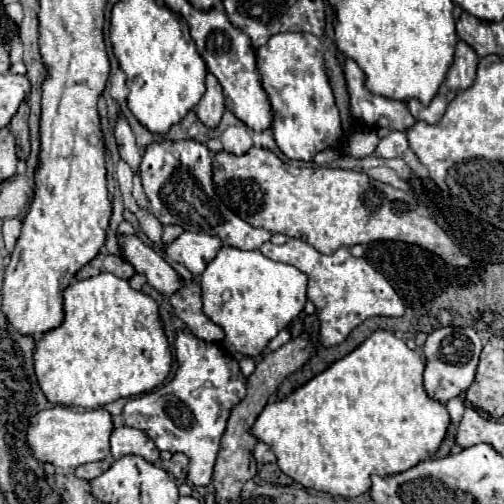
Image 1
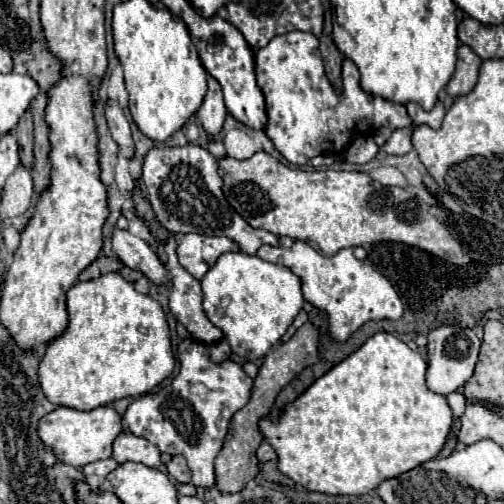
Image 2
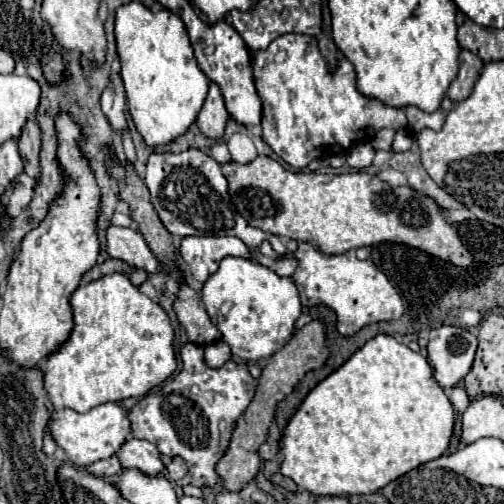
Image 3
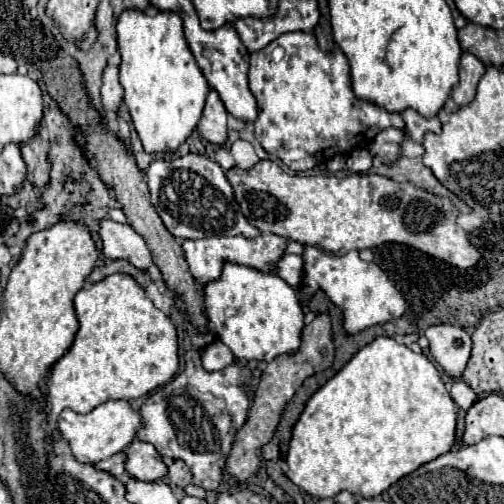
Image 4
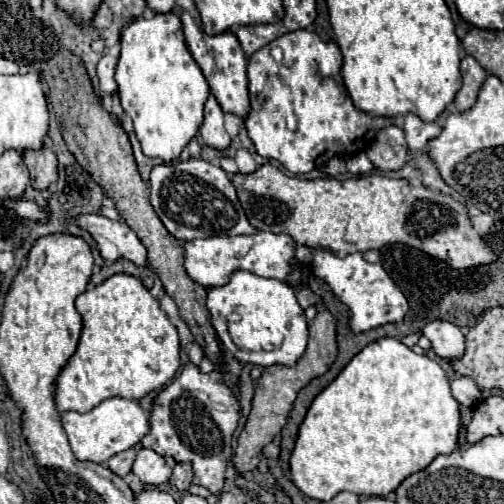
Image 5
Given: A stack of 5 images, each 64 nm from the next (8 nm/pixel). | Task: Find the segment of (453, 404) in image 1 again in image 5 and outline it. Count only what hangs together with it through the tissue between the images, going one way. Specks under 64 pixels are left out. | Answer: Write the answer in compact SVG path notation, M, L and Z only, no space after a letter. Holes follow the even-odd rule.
M466 376L452 380L452 396L458 400L460 406L466 406L466 408L472 408L482 400L482 392L476 388L474 380Z

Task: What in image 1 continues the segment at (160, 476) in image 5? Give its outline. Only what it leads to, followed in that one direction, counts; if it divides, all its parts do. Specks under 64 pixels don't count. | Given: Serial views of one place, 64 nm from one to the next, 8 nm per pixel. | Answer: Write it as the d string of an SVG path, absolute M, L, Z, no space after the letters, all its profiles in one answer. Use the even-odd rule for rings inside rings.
M116 426L110 436L110 454L114 460L120 460L126 454L140 454L148 462L158 462L160 452L156 444L152 444L150 436L146 432L140 432L138 428L128 426Z

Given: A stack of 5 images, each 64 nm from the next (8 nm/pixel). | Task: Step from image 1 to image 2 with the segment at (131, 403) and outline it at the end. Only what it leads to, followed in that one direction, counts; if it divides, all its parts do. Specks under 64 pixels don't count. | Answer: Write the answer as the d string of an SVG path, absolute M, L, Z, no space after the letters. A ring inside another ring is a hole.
M192 338L178 344L178 360L180 372L172 384L136 398L126 408L124 422L132 434L150 440L160 452L172 456L182 454L188 460L192 484L196 488L210 488L214 486L214 458L228 434L232 414L250 398L252 378L246 376L242 366L230 358L222 360L222 364L214 362L210 358L210 348Z

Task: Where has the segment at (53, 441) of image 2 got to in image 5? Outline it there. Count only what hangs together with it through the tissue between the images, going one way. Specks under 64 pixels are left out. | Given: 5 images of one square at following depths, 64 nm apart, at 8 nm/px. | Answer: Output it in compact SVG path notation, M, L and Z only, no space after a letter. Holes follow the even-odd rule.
M108 398L86 414L64 412L60 416L60 422L68 434L68 440L76 458L90 460L96 464L104 464L114 454L134 448L150 428L148 412L144 412L136 400L126 400L126 398Z

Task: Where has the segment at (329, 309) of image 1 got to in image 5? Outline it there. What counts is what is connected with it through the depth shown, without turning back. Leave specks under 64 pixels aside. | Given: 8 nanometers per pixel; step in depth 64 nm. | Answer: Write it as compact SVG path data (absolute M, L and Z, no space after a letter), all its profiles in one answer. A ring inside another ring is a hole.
M314 248L312 250L312 274L316 278L322 278L334 292L334 296L348 306L350 312L350 330L352 332L366 332L370 328L382 326L386 322L400 322L408 312L408 302L400 288L392 282L392 278L384 272L382 264L370 264L366 262L360 252L348 254L344 258L338 258L336 254Z

